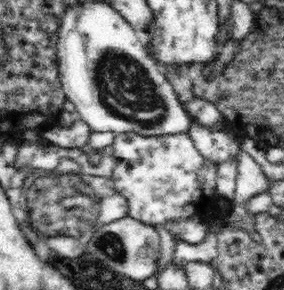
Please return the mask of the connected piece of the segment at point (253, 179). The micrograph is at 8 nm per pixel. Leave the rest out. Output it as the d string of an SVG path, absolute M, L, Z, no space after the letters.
M238 159L237 177L233 189L232 203L249 203L250 198L267 187L263 170L253 159Z

